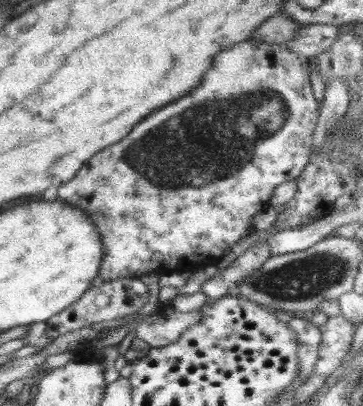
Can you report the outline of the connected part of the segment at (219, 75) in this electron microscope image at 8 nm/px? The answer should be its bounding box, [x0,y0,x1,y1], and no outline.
[56,38,320,282]

